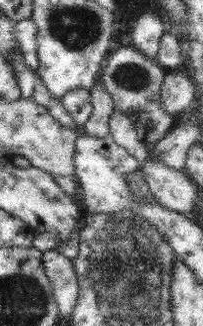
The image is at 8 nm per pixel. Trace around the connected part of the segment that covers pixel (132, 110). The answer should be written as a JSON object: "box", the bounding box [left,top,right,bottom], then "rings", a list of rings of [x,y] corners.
{"box":[101,46,178,145],"rings":[[[122,46],[113,51],[106,57],[105,62],[101,78],[114,101],[115,111],[127,114],[131,118],[138,140],[151,145],[164,138],[178,120],[177,116],[164,111],[160,101],[161,86],[168,71],[132,46]]]}

